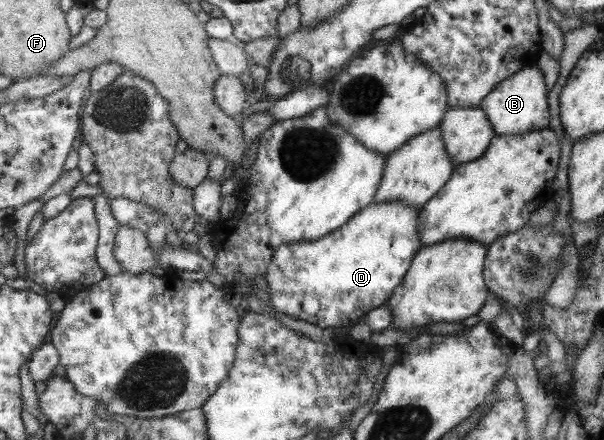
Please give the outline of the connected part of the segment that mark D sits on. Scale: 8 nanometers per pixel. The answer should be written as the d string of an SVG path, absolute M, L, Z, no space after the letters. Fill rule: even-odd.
M403 201L371 203L345 223L345 226L319 240L281 244L265 273L271 301L277 312L321 328L348 326L349 322L356 324L373 310L388 303L393 292L403 283L412 259L422 246L419 235L419 208ZM307 296L319 301L319 311L314 316L305 312L303 304Z

